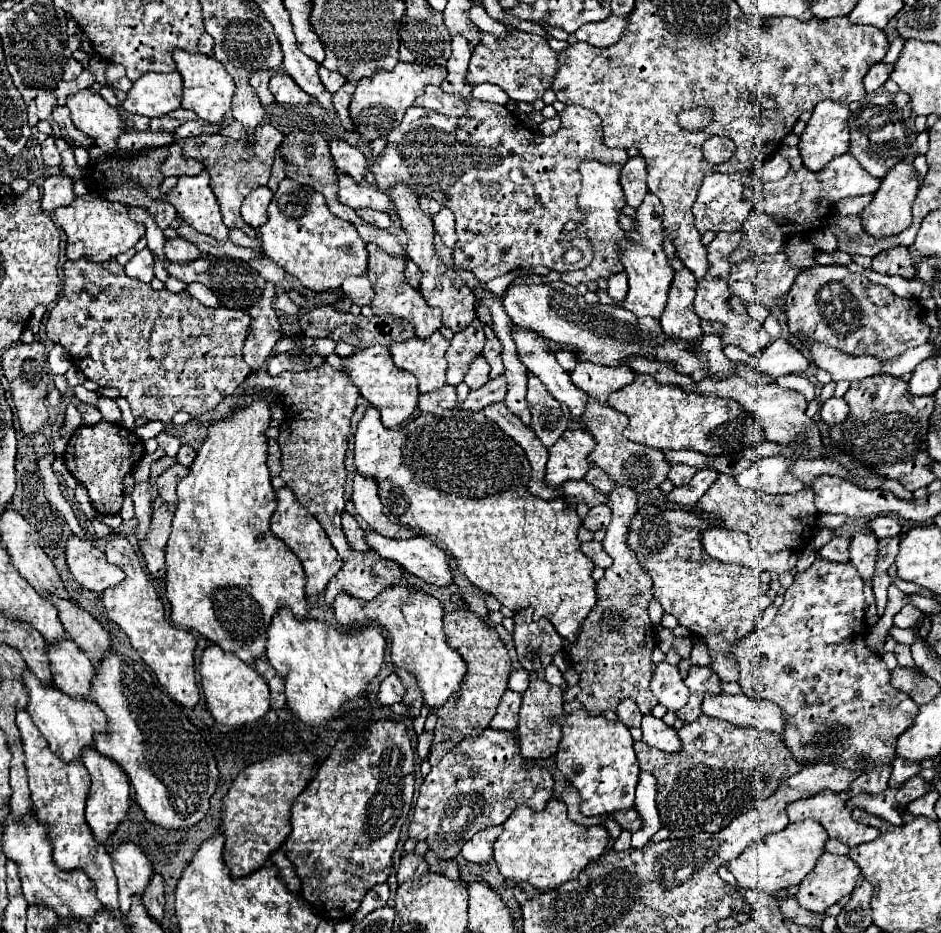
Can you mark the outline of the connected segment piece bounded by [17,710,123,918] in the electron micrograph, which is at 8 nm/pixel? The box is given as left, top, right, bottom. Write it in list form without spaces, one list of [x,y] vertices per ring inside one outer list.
[[[17,710],[17,728],[21,732],[23,752],[25,752],[25,768],[31,788],[31,800],[35,810],[39,812],[39,820],[47,820],[51,824],[51,840],[53,840],[53,856],[55,862],[63,870],[83,868],[91,882],[97,886],[97,898],[101,904],[113,912],[113,916],[123,916],[117,908],[117,882],[113,874],[113,862],[103,844],[99,844],[85,820],[85,798],[89,792],[89,774],[83,766],[83,760],[77,758],[73,762],[63,762],[49,750],[47,740],[35,728],[27,710]]]

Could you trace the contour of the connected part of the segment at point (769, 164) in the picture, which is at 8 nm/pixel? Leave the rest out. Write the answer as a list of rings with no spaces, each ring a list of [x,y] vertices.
[[[775,154],[771,160],[767,160],[761,168],[761,182],[767,184],[767,182],[777,182],[779,178],[783,178],[785,174],[789,172],[789,162],[781,156],[781,154]]]

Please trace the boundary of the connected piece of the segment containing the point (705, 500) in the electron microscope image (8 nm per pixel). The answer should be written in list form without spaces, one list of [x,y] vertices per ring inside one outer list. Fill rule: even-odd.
[[[721,474],[719,480],[701,496],[697,508],[721,518],[725,528],[749,534],[751,542],[759,544],[765,552],[771,554],[779,550],[799,552],[799,546],[805,546],[815,532],[819,516],[813,504],[811,488],[803,488],[801,492],[789,496],[771,496],[765,492],[741,488],[739,484],[735,484],[735,478],[731,474]]]

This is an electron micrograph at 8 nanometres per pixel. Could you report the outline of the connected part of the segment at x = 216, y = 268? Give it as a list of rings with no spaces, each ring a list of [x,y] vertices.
[[[229,256],[199,258],[199,260],[195,260],[195,266],[193,264],[169,264],[167,272],[173,278],[177,278],[177,280],[181,280],[185,284],[191,284],[191,282],[205,284],[217,296],[217,300],[223,306],[237,308],[237,310],[247,310],[249,306],[259,302],[261,294],[263,294],[263,288],[265,288],[265,280],[261,278],[261,274],[249,262],[229,258]]]

